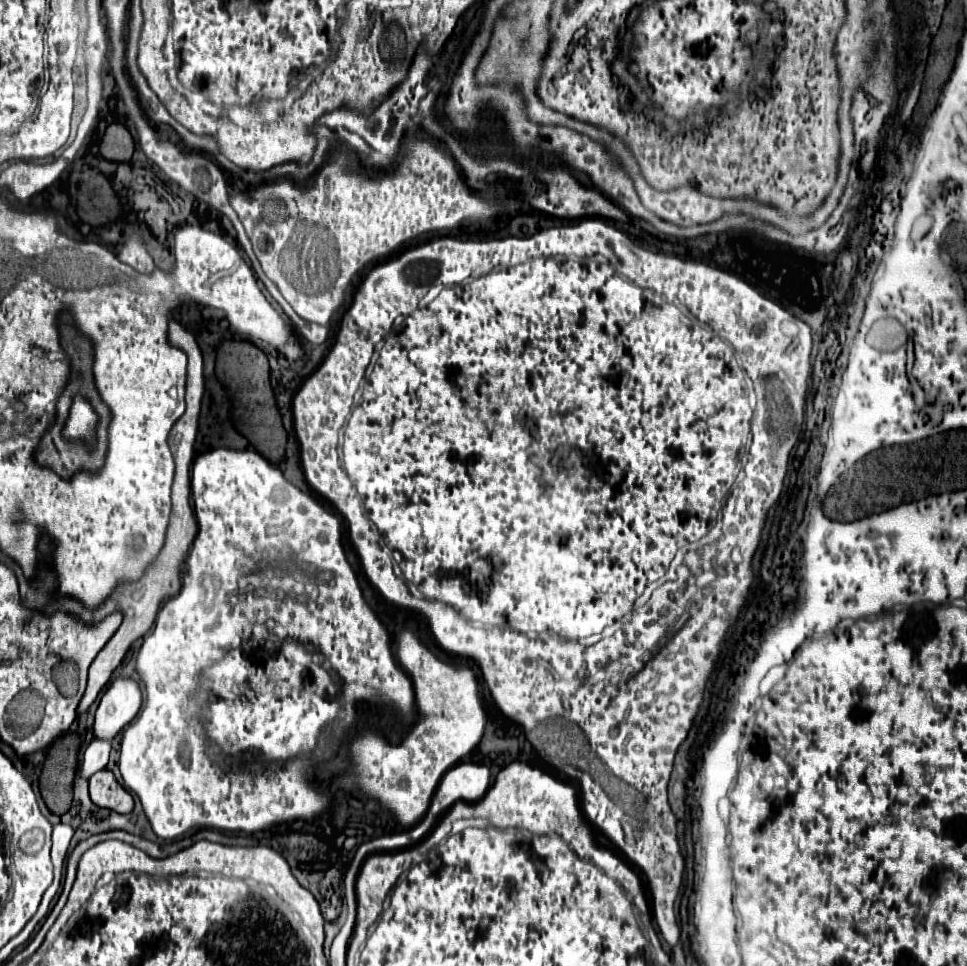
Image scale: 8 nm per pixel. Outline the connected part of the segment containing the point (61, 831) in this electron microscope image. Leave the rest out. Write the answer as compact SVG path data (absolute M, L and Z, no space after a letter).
M55 824L52 831L52 847L51 847L51 860L54 866L54 879L61 884L62 869L69 850L69 842L73 838L73 828L71 824Z

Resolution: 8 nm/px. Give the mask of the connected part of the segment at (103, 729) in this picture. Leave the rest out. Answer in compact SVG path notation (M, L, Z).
M115 678L101 696L99 708L95 712L95 738L111 740L115 734L119 734L121 728L137 716L141 702L143 694L133 678Z

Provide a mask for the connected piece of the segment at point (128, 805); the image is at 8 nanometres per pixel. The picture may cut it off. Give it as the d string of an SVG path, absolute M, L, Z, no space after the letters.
M101 770L89 778L91 800L101 806L115 810L119 814L129 814L133 810L133 796L117 782L111 770Z

